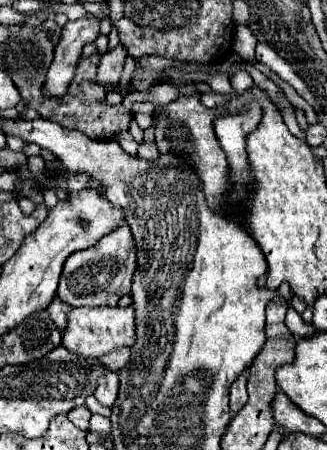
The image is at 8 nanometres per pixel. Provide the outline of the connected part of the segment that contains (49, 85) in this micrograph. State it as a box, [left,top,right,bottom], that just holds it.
[42,19,100,99]

